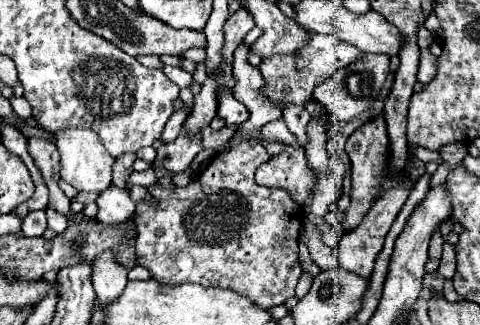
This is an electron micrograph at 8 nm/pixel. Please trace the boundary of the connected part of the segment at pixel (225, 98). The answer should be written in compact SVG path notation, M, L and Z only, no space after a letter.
M220 94L220 108L218 116L226 120L226 124L242 124L248 120L248 110L240 104L232 94Z

